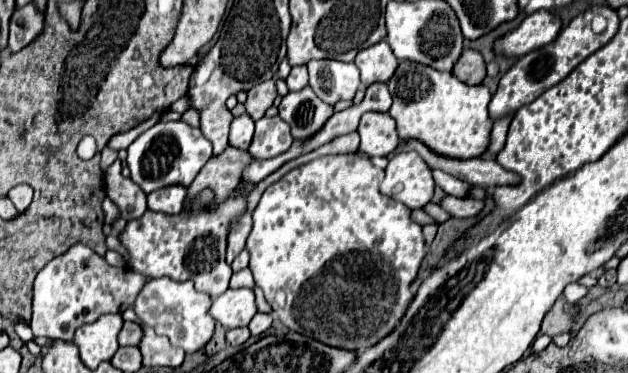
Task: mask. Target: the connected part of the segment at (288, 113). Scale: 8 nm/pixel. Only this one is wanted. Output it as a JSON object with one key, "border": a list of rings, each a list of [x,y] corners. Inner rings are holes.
{"border":[[[304,86],[298,92],[288,92],[278,110],[278,116],[290,124],[294,138],[308,138],[324,126],[324,122],[332,116],[334,106],[322,102],[310,86]]]}

